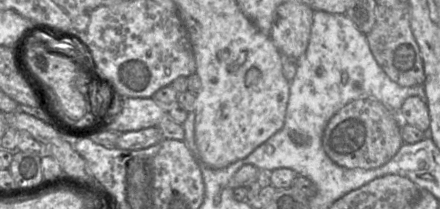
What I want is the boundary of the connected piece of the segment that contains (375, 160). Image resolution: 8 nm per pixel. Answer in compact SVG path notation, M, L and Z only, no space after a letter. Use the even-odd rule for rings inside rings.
M363 98L349 102L328 121L322 145L328 157L345 168L377 168L399 151L403 144L397 113L374 98Z

